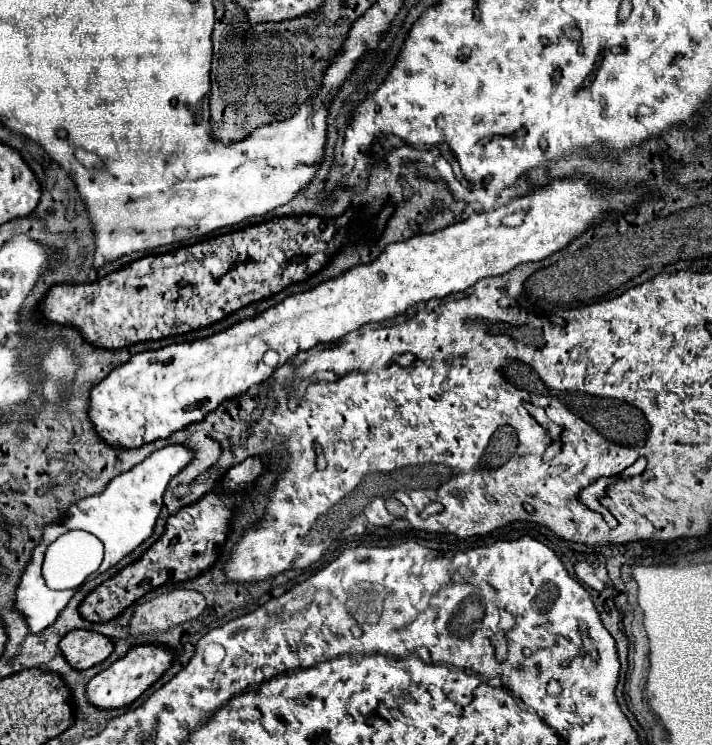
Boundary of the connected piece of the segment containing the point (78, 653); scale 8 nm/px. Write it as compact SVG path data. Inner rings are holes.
M88 630L68 632L58 646L74 670L92 668L112 654L112 640Z

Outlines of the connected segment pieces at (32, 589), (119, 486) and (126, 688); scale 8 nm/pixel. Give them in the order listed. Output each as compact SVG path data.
M40 550L32 552L32 558L22 572L14 598L14 610L22 616L30 634L40 634L44 628L48 628L72 598L72 590L58 592L50 590L44 584L40 572L42 558L44 554L40 554Z
M176 444L166 446L150 454L144 462L140 462L132 470L112 478L110 484L100 494L74 502L64 512L64 518L60 518L54 524L46 524L44 530L64 530L64 532L86 530L98 536L104 544L104 560L98 568L98 574L102 574L104 570L120 562L126 554L130 554L136 546L140 546L146 538L150 538L156 518L162 510L162 494L170 478L176 476L188 464L190 458L192 458L192 452L188 452L186 446L176 446Z
M136 646L132 648L124 658L116 660L108 670L98 672L88 684L86 684L86 698L88 704L92 704L98 710L110 710L110 708L124 708L132 704L146 688L150 688L172 664L174 652L170 648L162 646Z

